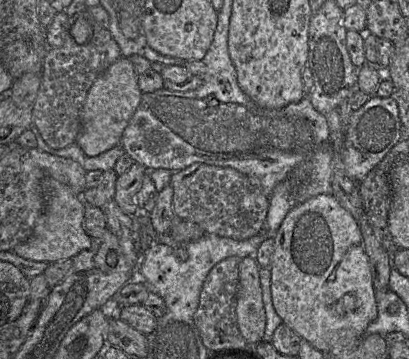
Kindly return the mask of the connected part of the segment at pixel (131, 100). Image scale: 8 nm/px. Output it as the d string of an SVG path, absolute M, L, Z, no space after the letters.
M121 56L90 87L82 108L81 131L76 140L88 156L97 156L120 144L124 129L140 104L138 74L128 57Z

